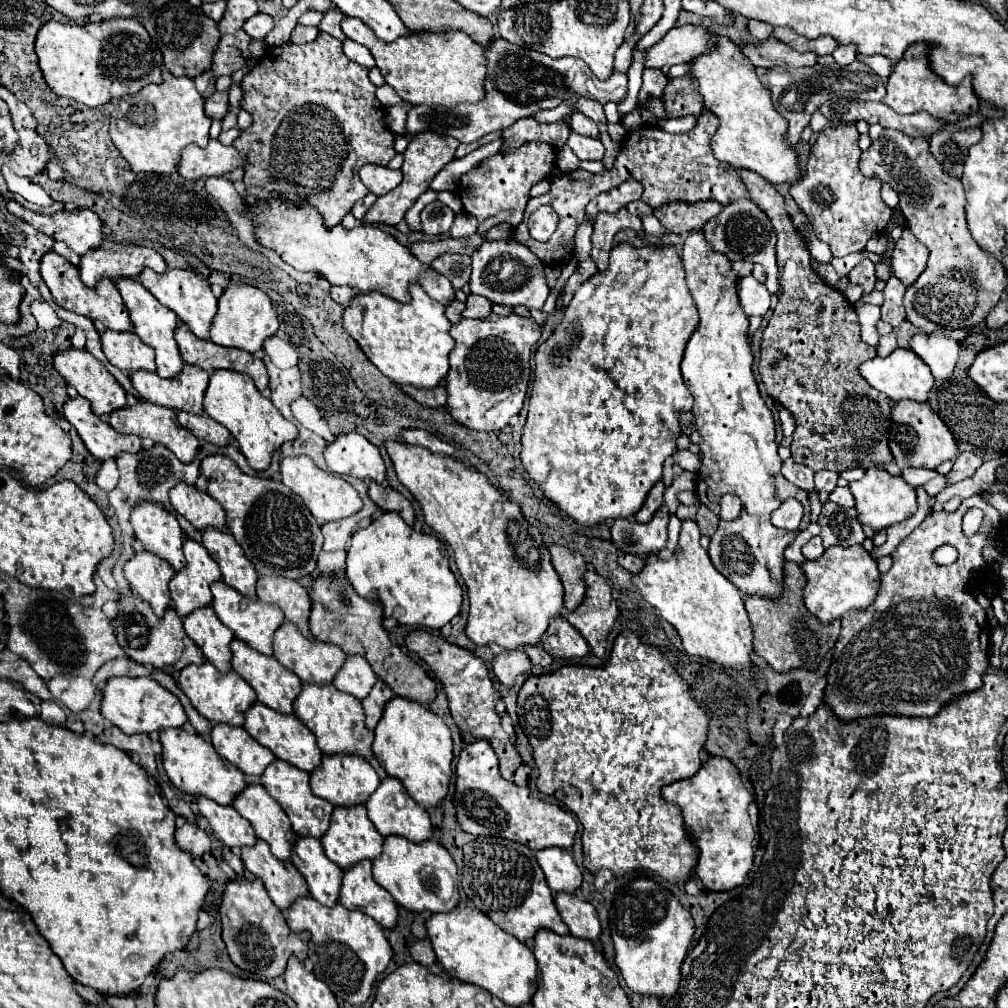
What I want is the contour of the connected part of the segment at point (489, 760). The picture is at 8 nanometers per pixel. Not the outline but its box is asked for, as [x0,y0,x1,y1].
[453,740,577,850]

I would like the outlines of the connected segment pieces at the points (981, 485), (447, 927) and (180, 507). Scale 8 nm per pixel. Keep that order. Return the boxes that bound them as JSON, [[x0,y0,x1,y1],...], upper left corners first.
[[935,458,1007,504],[425,904,537,1006],[169,482,225,530]]

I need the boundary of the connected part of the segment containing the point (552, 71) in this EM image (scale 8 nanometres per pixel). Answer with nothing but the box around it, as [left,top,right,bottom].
[407,38,627,142]

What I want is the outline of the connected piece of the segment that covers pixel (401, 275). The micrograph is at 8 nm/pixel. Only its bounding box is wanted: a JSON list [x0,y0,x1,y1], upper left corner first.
[247,200,431,302]

